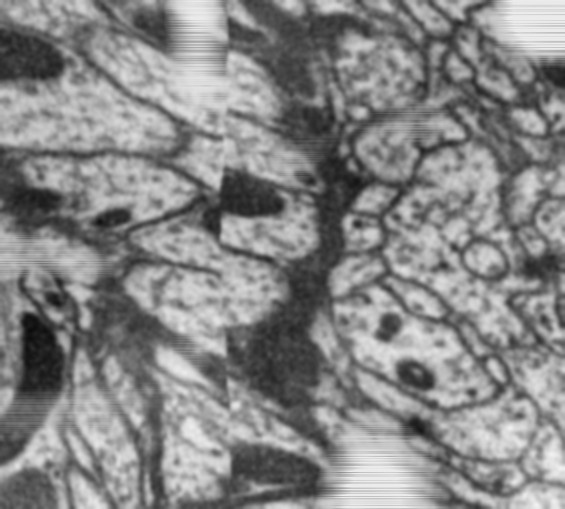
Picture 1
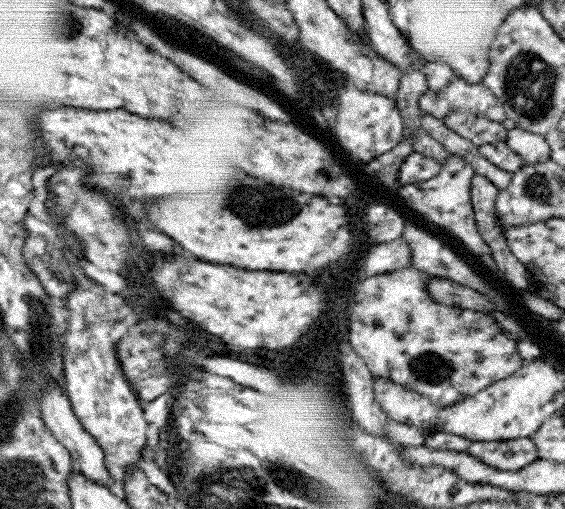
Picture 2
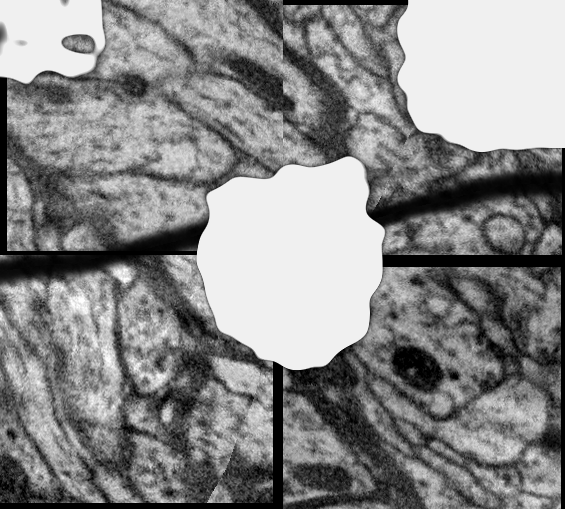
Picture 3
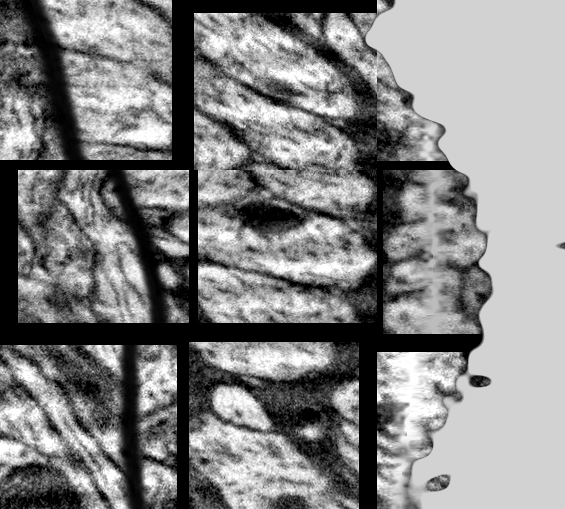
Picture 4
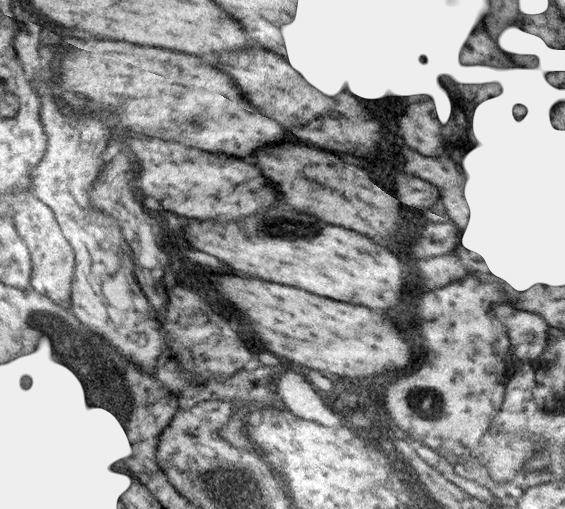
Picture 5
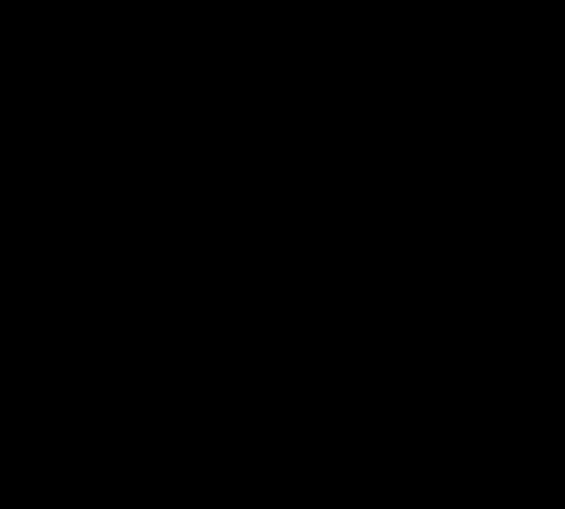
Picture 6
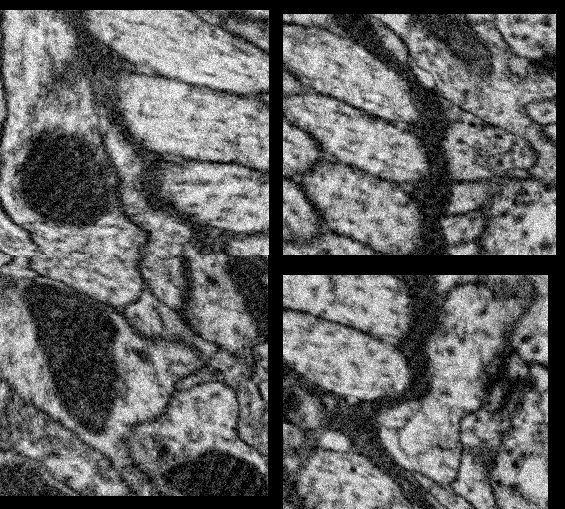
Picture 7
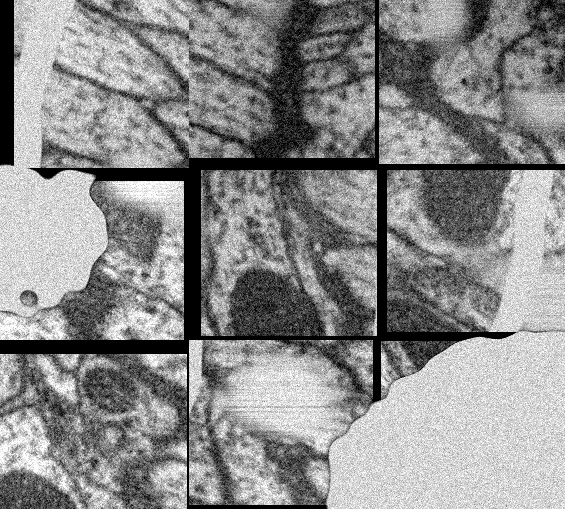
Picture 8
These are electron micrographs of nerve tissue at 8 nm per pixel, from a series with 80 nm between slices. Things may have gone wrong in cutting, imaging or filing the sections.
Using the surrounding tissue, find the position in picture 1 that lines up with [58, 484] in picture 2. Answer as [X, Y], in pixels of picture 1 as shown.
[69, 492]

